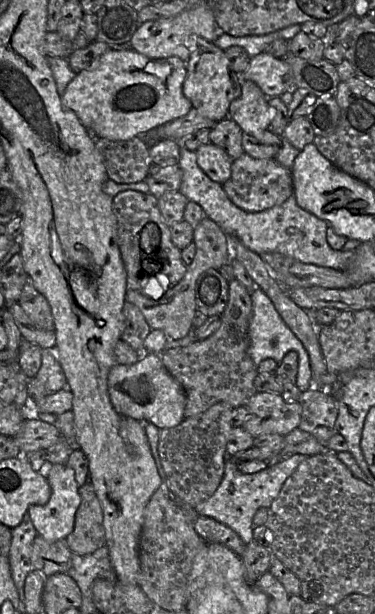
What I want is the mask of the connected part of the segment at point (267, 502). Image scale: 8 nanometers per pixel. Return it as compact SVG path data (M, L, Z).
M301 454L284 457L273 466L253 474L242 473L232 460L226 459L224 475L219 487L210 498L198 505L195 510L200 515L227 525L241 537L244 543L249 544L253 540L255 513L260 508L270 508L285 481L306 457L308 456Z

